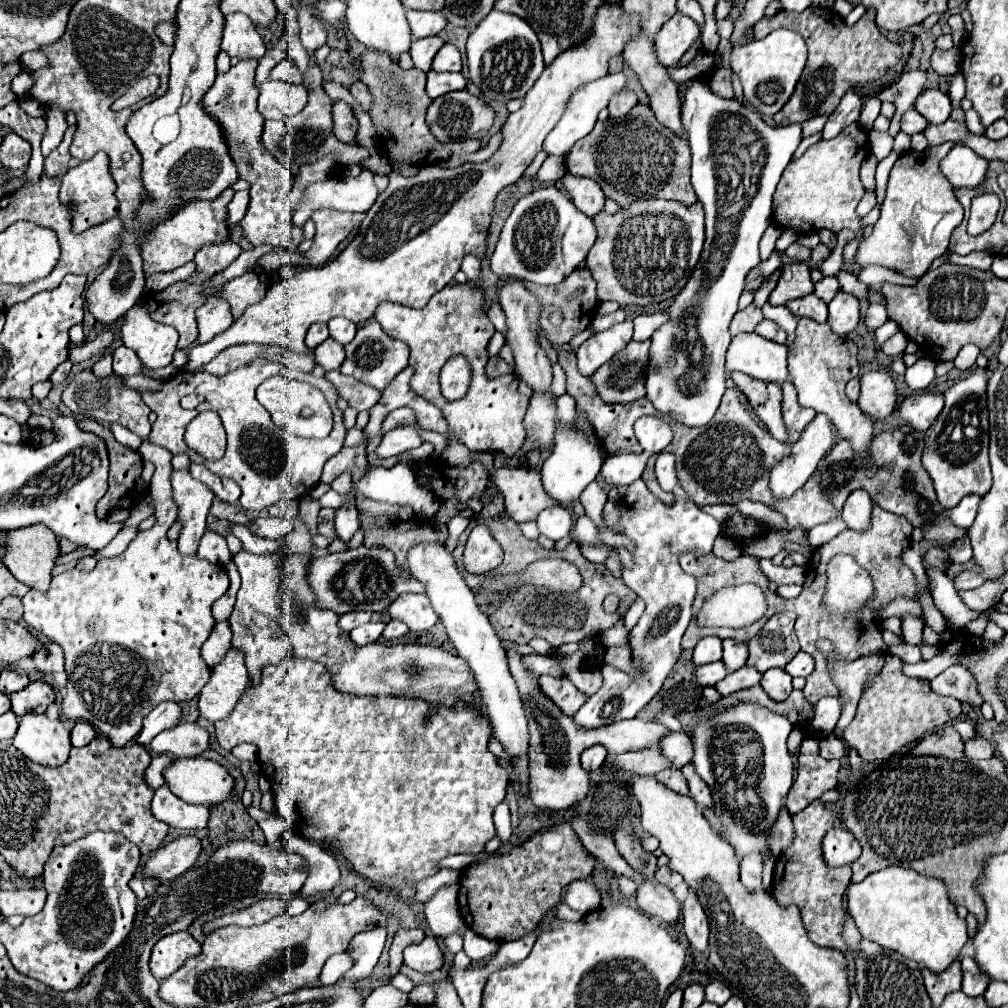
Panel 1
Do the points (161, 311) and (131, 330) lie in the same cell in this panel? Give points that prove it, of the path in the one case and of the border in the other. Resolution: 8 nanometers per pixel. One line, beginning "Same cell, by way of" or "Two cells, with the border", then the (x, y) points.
Two cells, with the border (146, 300), (149, 314), (155, 322), (176, 328), (176, 331), (179, 333), (178, 349)

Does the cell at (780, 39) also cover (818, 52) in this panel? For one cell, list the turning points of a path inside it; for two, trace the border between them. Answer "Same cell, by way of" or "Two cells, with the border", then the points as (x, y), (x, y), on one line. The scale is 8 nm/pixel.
Two cells, with the border (754, 39), (765, 38), (765, 36), (779, 28), (797, 31), (805, 39), (808, 46), (808, 60), (800, 80), (797, 82), (795, 91), (789, 100)

